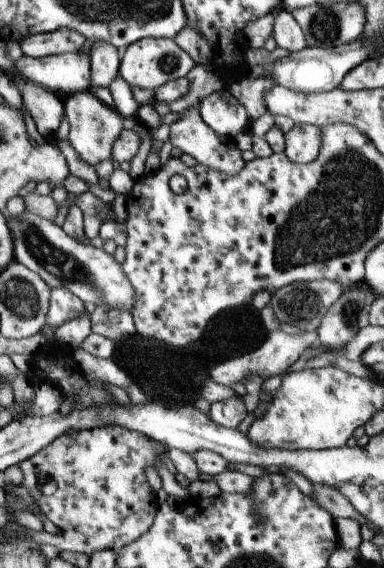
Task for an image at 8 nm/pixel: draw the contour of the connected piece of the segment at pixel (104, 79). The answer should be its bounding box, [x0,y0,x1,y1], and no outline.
[89,41,121,90]

